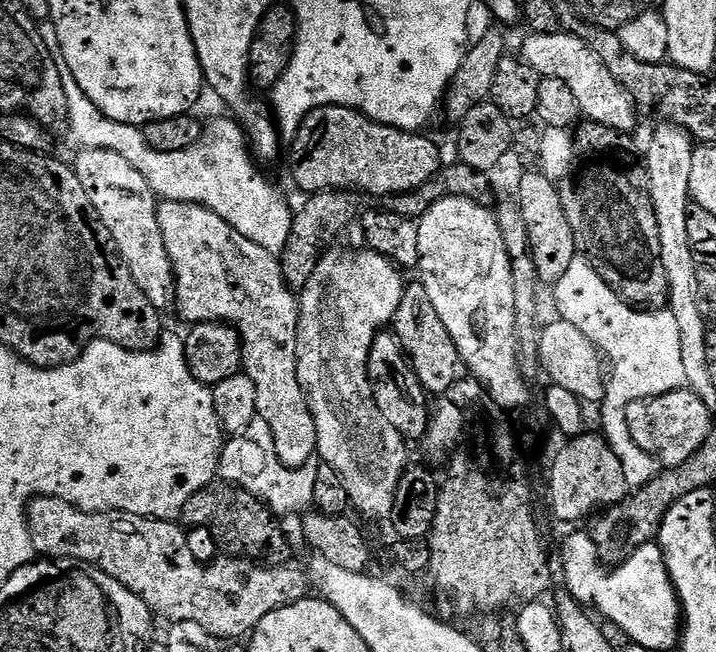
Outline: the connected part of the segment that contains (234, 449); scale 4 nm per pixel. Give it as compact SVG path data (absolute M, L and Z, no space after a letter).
M256 416L253 417L246 432L248 436L254 436L254 442L246 440L247 437L236 436L229 439L229 443L228 441L225 443L221 451L219 477L222 480L224 478L225 483L236 485L260 497L275 515L305 513L314 504L317 465L309 462L301 468L279 467L278 472L269 472L271 462L269 447L272 446L271 428L266 420Z

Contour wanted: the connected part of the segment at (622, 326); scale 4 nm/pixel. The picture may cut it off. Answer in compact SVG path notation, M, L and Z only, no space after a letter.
M579 264L575 265L555 283L554 298L559 317L582 330L592 344L610 358L609 393L618 396L622 404L629 404L687 387L681 340L675 335L677 328L671 317L662 310L638 311L602 281L599 273L588 272Z

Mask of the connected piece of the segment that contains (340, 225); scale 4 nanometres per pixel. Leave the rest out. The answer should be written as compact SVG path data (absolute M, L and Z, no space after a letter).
M351 191L317 192L309 195L308 200L299 209L295 209L292 217L290 238L286 242L284 251L279 257L282 274L288 287L292 290L302 290L306 282L310 282L310 274L314 274L314 266L320 261L322 253L329 247L328 244L348 223L355 221L357 197Z

